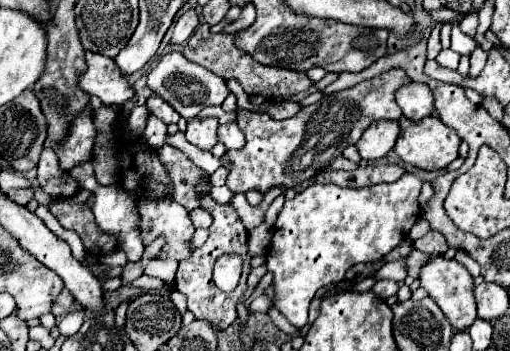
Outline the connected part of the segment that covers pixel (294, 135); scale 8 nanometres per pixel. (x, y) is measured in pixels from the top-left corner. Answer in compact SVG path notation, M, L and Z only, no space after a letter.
M391 69L355 87L323 95L321 101L303 107L297 115L285 121L275 121L267 113L241 109L237 125L245 133L247 145L241 151L225 153L225 157L233 163L227 177L227 187L235 193L245 193L249 189L267 193L271 187L295 187L301 181L317 175L335 157L339 157L345 147L355 145L375 119L399 119L395 91L405 83L409 83L405 71Z

